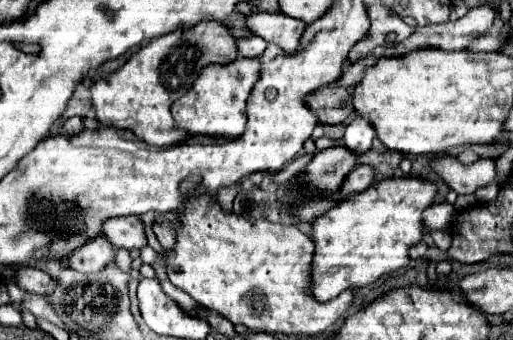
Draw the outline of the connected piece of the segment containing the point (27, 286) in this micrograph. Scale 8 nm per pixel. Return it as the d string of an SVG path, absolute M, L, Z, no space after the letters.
M22 268L16 274L16 280L22 290L30 294L40 294L40 296L48 296L54 286L54 278L38 268Z

